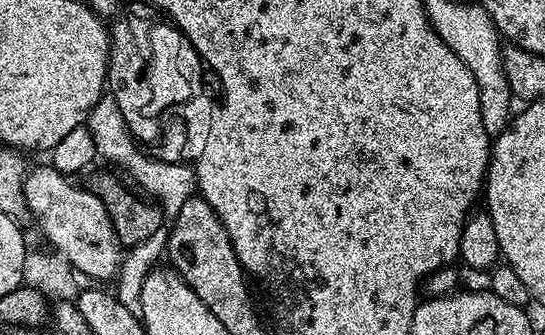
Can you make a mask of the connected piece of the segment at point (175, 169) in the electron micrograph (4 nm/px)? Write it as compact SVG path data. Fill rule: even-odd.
M105 92L98 100L98 104L94 104L94 108L88 113L86 125L90 136L94 136L94 148L97 155L101 159L105 158L106 161L113 162L116 166L121 166L141 186L139 189L149 199L154 200L159 209L161 206L169 216L179 214L182 204L186 204L186 200L190 200L197 193L195 169L182 162L178 164L163 162L162 159L153 156L149 151L148 155L144 151L147 149L137 142L133 134L128 131L126 120L122 116L112 93Z

